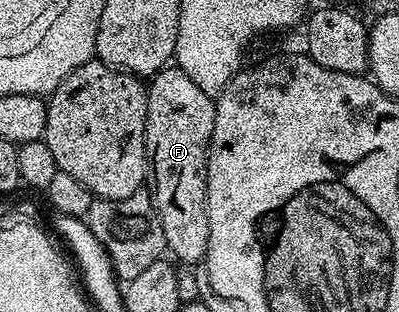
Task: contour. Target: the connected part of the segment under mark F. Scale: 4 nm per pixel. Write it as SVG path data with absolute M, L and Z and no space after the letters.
M171 64L147 86L147 144L153 171L153 201L172 259L202 263L207 257L207 149L213 136L215 103L178 65Z

